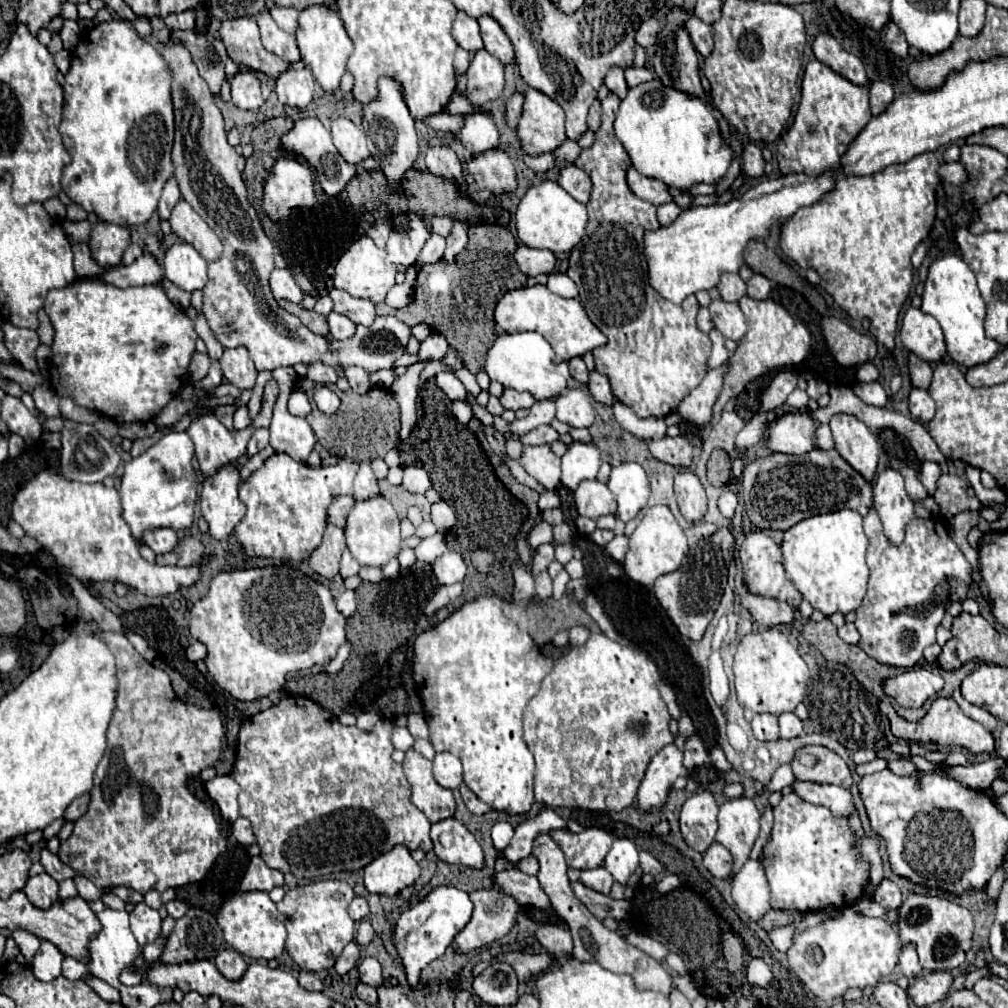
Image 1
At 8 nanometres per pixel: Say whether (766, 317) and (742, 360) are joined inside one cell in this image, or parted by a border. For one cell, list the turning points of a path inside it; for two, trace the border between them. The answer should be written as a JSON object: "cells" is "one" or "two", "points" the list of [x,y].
{"cells":"one","points":[[768,330]]}

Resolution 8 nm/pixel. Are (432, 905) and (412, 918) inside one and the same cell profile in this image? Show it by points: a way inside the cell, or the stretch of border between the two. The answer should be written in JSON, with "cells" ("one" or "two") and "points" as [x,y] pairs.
{"cells":"one","points":[[412,917]]}

